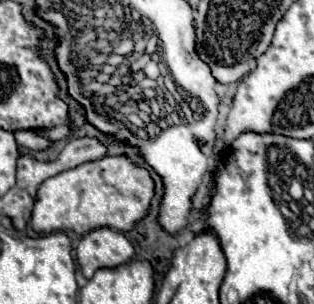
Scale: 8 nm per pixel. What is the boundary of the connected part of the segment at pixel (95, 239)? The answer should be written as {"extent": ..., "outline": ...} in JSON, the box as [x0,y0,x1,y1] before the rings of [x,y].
{"extent":[77,228,133,278],"outline":[[[99,228],[83,236],[77,246],[77,262],[83,276],[91,278],[99,268],[117,268],[133,260],[131,242],[117,230]]]}

